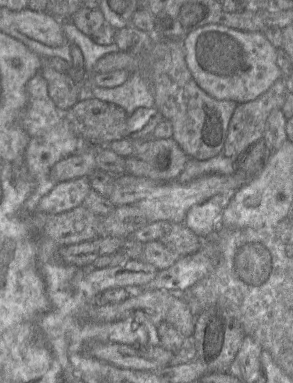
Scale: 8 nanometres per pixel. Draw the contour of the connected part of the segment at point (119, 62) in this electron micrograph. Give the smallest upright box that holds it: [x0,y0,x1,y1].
[87,39,238,160]

